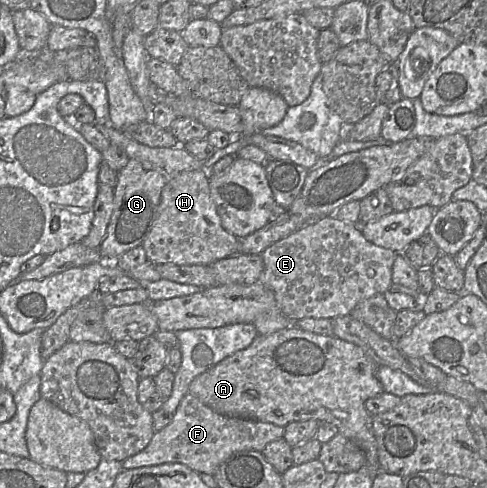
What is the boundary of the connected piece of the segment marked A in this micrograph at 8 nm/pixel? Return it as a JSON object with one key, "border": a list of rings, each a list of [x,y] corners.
{"border":[[[290,326],[257,336],[247,348],[196,377],[188,392],[225,416],[281,427],[306,420],[332,423],[365,452],[367,465],[380,470],[372,415],[365,407],[366,400],[384,392],[375,374],[377,367],[351,342]]]}

